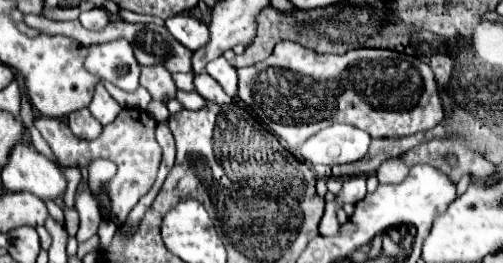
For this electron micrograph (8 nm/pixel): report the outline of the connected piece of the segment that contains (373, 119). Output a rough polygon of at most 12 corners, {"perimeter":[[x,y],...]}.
{"perimeter":[[288,40],[238,98],[290,146],[334,122],[372,138],[444,116],[414,56]]}

